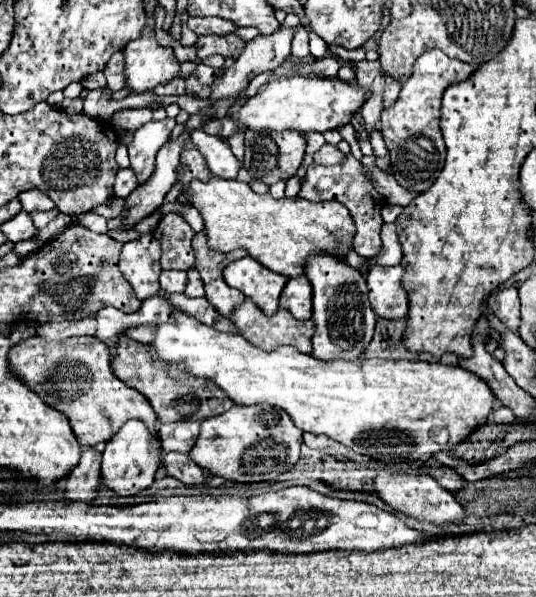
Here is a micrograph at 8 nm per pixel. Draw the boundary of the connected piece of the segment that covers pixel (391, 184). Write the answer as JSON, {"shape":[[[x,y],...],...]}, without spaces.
{"shape":[[[362,156],[362,168],[366,170],[366,176],[374,182],[374,188],[388,200],[388,204],[408,206],[410,200],[416,196],[414,192],[402,188],[392,174],[378,170],[374,156]]]}

